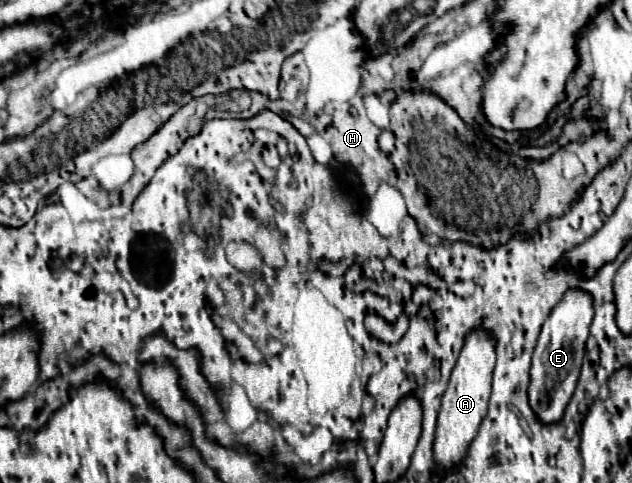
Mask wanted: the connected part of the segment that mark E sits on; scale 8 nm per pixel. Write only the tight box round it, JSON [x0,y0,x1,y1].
[530,288,594,422]

